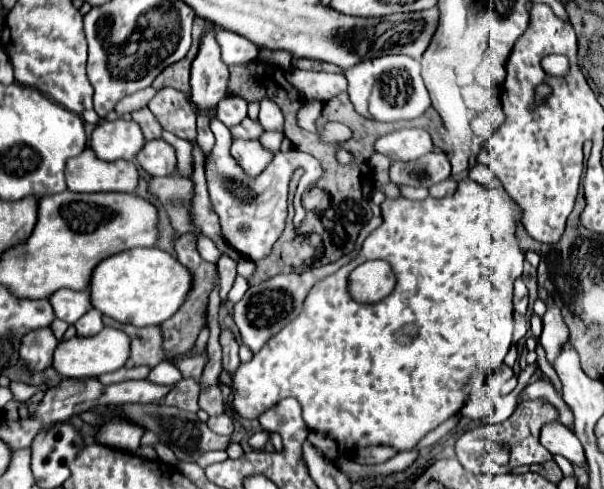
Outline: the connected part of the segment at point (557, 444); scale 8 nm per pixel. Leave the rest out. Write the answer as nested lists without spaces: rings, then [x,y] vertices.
[[[562,423],[544,425],[540,431],[540,443],[554,455],[566,457],[572,465],[586,467],[586,455],[582,451],[582,443],[578,443],[576,435],[564,427]]]

